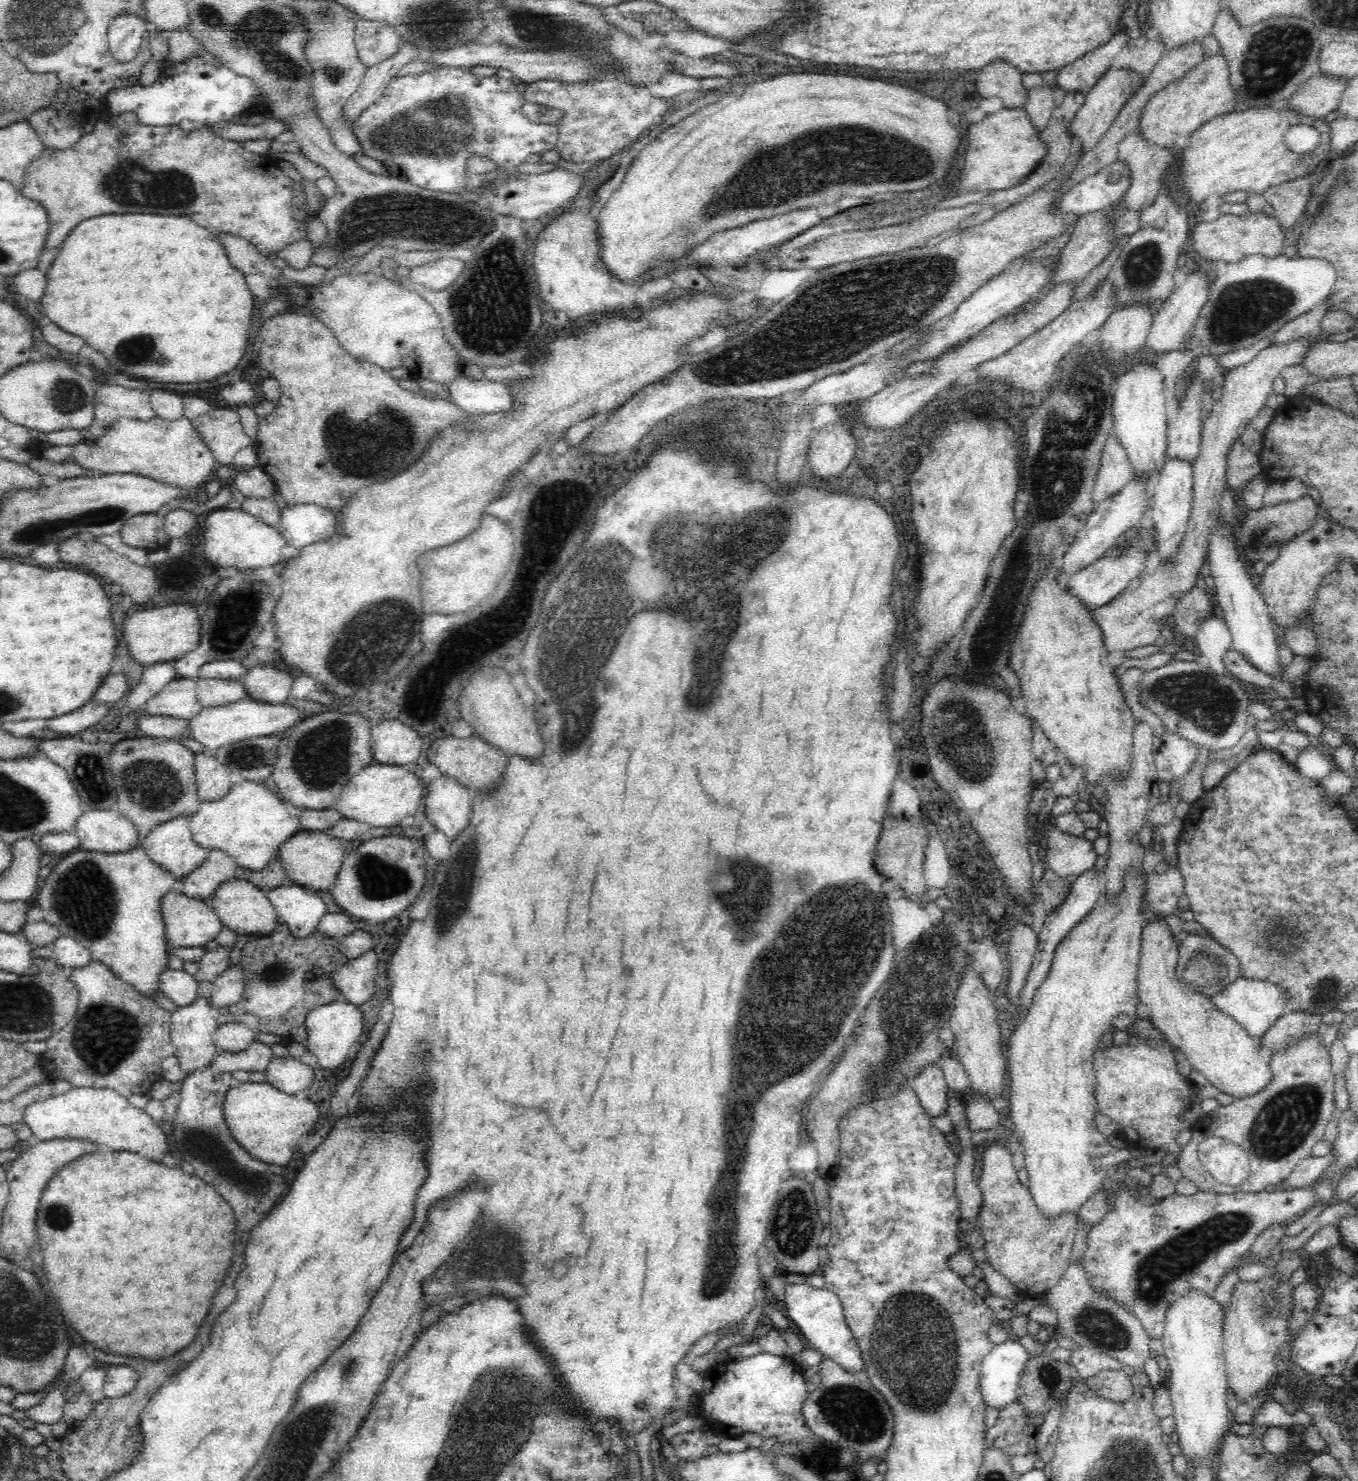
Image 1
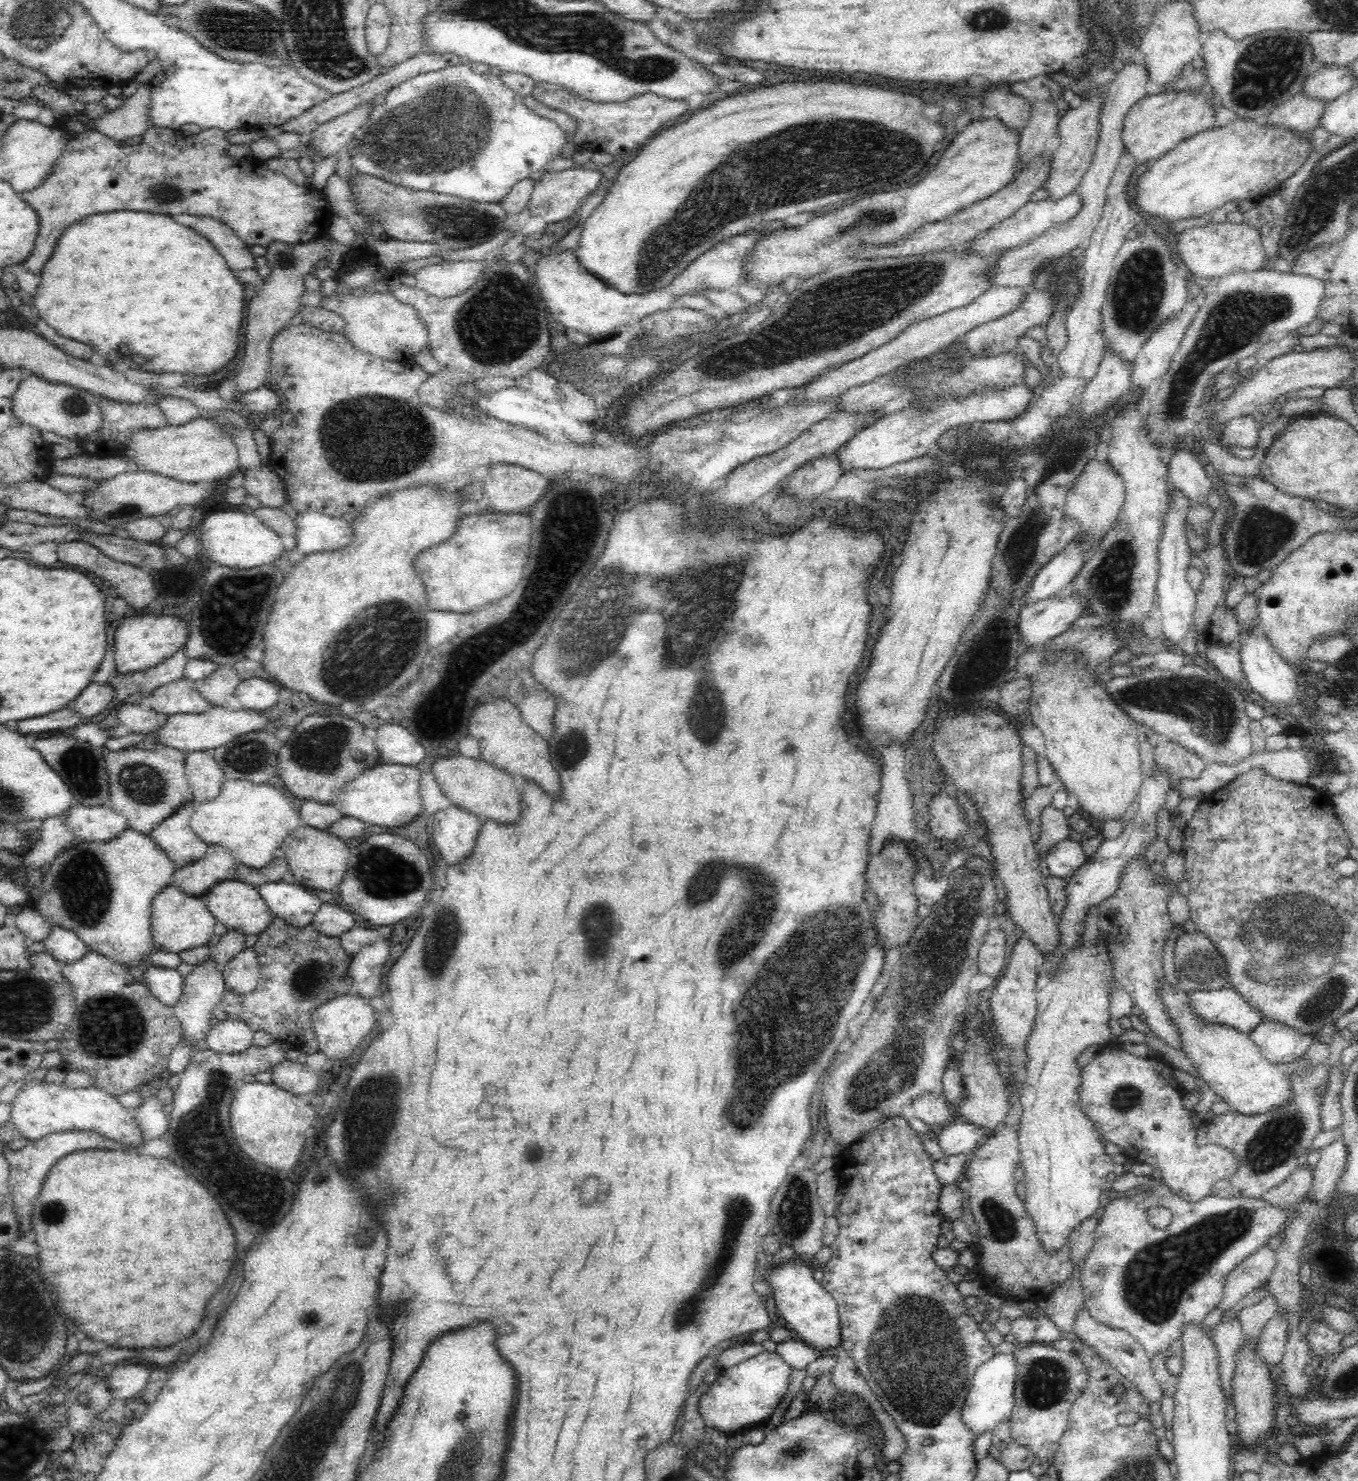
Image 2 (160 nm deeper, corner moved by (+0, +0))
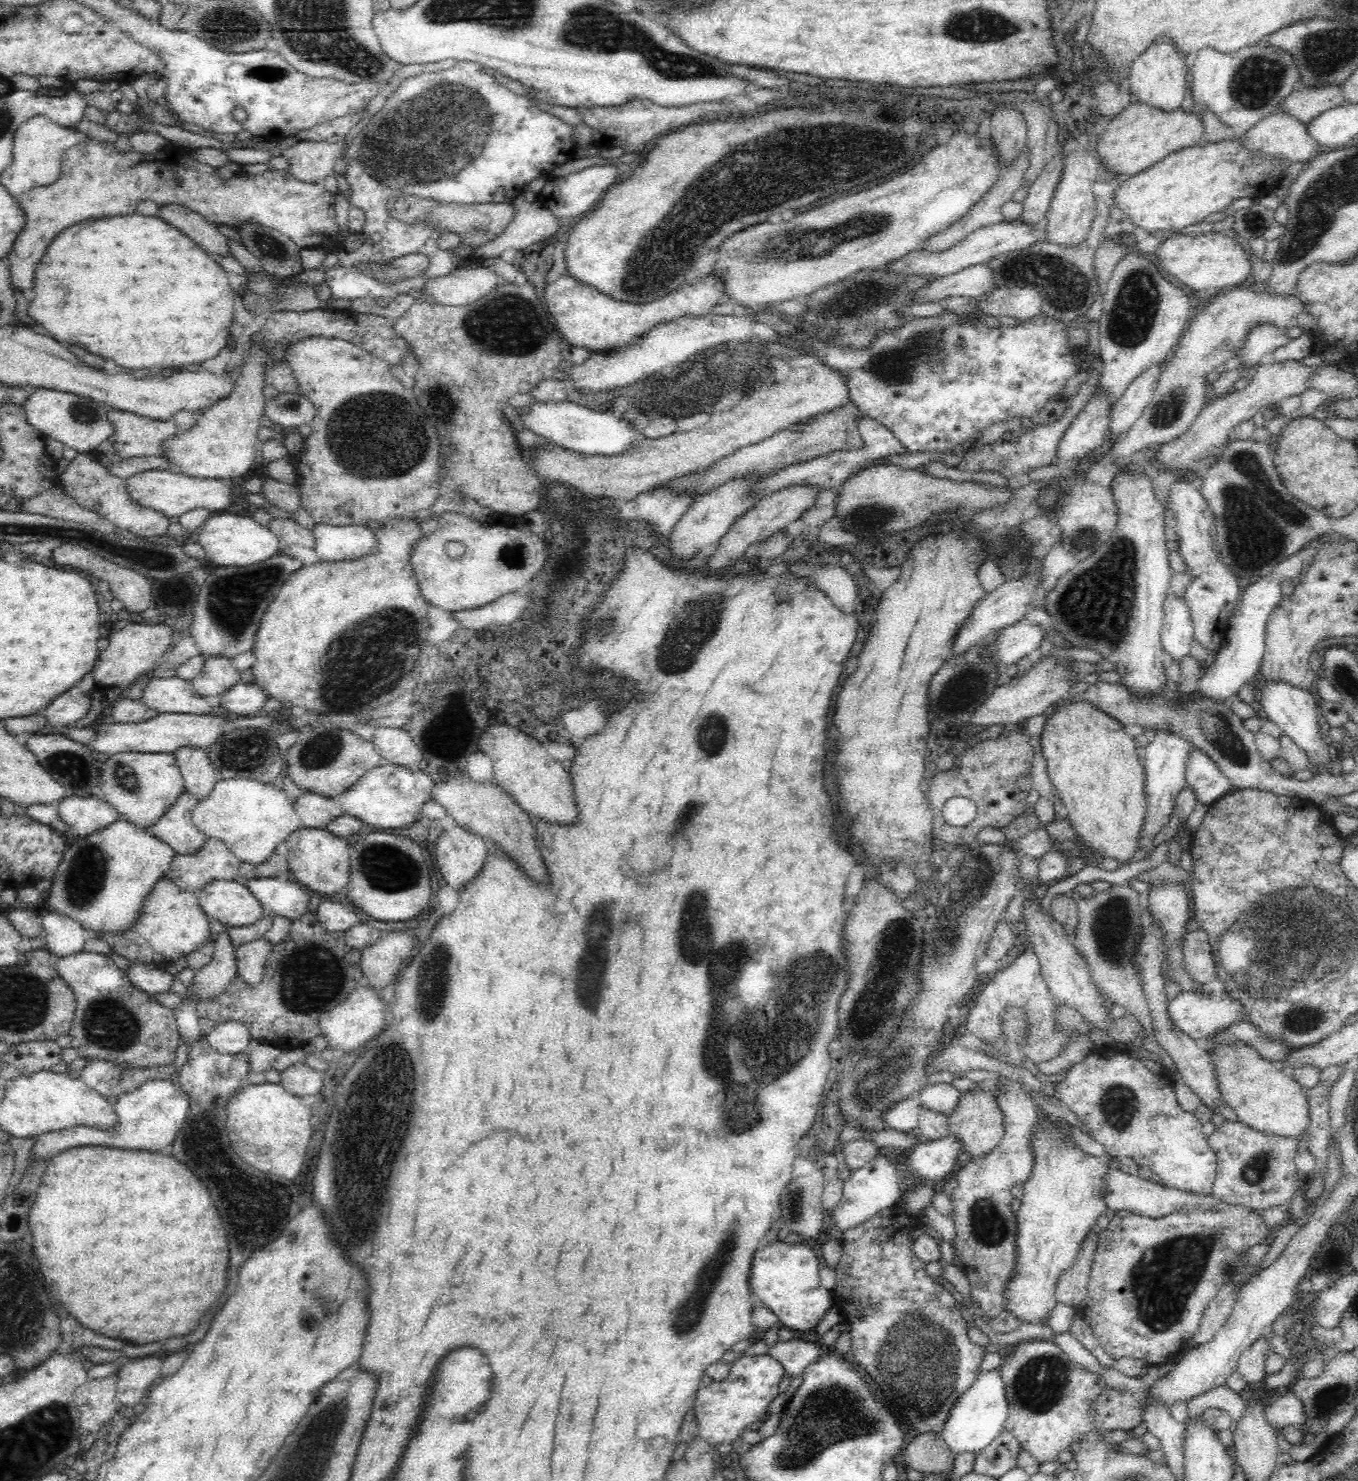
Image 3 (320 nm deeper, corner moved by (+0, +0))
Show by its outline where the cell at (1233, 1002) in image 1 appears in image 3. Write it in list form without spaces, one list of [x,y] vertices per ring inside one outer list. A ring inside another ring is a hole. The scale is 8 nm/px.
[[[1180,992],[1171,1000],[1168,1000],[1168,1017],[1174,1023],[1176,1029],[1180,1029],[1186,1036],[1190,1035],[1194,1041],[1202,1043],[1206,1038],[1212,1037],[1214,1032],[1238,1022],[1244,1016],[1245,1010],[1240,1001],[1235,1001],[1226,992],[1224,994]]]

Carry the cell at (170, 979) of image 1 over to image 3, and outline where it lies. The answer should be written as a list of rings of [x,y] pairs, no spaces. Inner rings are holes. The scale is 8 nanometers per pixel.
[[[138,962],[132,963],[124,970],[124,973],[136,988],[150,995],[158,994],[158,992],[169,992],[170,984],[176,978],[170,974],[167,965],[158,963],[150,963],[149,965],[142,965]]]

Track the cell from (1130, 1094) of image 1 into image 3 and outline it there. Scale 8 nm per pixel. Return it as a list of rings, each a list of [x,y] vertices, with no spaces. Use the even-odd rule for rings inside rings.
[[[1112,1046],[1104,1048],[1102,1052],[1089,1054],[1082,1061],[1079,1061],[1078,1064],[1070,1066],[1070,1068],[1066,1071],[1067,1074],[1064,1076],[1064,1080],[1055,1084],[1054,1097],[1061,1101],[1066,1108],[1070,1109],[1070,1111],[1078,1117],[1078,1120],[1087,1127],[1086,1133],[1089,1136],[1091,1135],[1091,1137],[1094,1138],[1098,1144],[1102,1144],[1102,1146],[1104,1146],[1106,1152],[1105,1157],[1114,1160],[1115,1164],[1123,1158],[1132,1158],[1132,1160],[1134,1160],[1139,1167],[1150,1168],[1154,1178],[1166,1187],[1179,1189],[1186,1193],[1211,1194],[1218,1166],[1216,1153],[1214,1153],[1212,1148],[1210,1148],[1208,1141],[1204,1139],[1204,1135],[1202,1135],[1202,1124],[1197,1120],[1195,1114],[1192,1112],[1185,1112],[1178,1105],[1176,1095],[1173,1090],[1173,1084],[1170,1082],[1170,1078],[1168,1077],[1169,1074],[1166,1070],[1162,1070],[1161,1075],[1154,1076],[1154,1074],[1152,1074],[1152,1072],[1150,1072],[1150,1070],[1148,1070],[1148,1068],[1146,1068],[1140,1060],[1128,1058],[1126,1054],[1120,1054],[1120,1052],[1116,1052],[1116,1048],[1111,1047]]]

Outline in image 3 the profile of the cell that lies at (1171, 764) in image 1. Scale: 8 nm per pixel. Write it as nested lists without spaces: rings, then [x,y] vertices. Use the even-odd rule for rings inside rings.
[[[1192,748],[1189,752],[1185,779],[1196,795],[1196,804],[1204,805],[1206,810],[1235,788],[1218,765],[1199,748]]]

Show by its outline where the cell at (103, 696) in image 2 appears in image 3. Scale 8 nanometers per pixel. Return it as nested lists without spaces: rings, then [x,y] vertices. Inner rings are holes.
[[[76,686],[54,698],[46,710],[42,710],[40,715],[48,719],[48,724],[59,726],[61,724],[72,724],[80,720],[88,713],[92,698],[90,695],[82,694]]]

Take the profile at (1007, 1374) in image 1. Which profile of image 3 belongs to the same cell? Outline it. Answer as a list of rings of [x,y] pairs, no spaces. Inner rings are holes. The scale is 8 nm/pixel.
[[[998,1368],[977,1375],[976,1380],[960,1395],[942,1424],[941,1436],[952,1454],[977,1453],[1004,1429],[1008,1418],[1008,1399]]]

